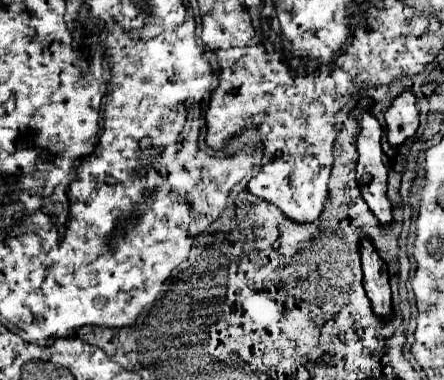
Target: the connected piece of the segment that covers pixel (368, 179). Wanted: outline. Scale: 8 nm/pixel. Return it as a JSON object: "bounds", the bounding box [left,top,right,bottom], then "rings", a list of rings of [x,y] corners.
{"bounds":[352,99,394,229],"rings":[[[364,99],[364,101],[352,111],[352,115],[360,117],[360,135],[358,135],[358,141],[356,141],[360,159],[358,159],[358,169],[356,169],[356,181],[358,181],[358,187],[360,187],[360,191],[362,191],[364,201],[368,203],[370,211],[376,215],[380,227],[382,227],[382,229],[388,229],[388,227],[392,225],[394,217],[392,217],[392,203],[390,203],[388,197],[386,197],[388,169],[386,169],[386,165],[382,163],[382,147],[380,147],[382,127],[380,127],[380,123],[372,117],[372,113],[368,111],[368,107],[370,107],[370,101]]]}

